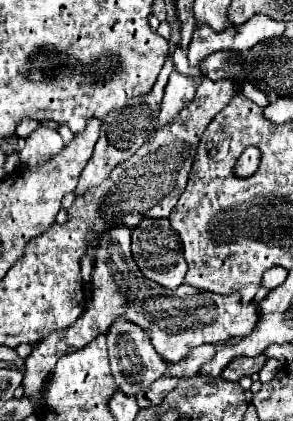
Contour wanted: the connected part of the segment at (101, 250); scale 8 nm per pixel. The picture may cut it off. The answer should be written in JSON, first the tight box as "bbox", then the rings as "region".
{"bbox":[23,225,257,405],"region":[[[123,225],[107,231],[95,247],[97,259],[93,269],[93,297],[87,303],[85,313],[65,331],[54,332],[45,337],[33,353],[25,359],[27,373],[23,377],[23,393],[35,405],[41,399],[43,387],[53,375],[57,359],[64,354],[79,351],[89,345],[97,335],[105,335],[117,317],[123,317],[147,331],[153,349],[161,355],[165,363],[181,361],[193,347],[203,343],[225,343],[231,337],[245,337],[253,331],[257,323],[257,305],[241,305],[240,295],[234,293],[223,297],[215,293],[205,293],[187,285],[175,291],[149,281],[131,257],[131,231]]]}

